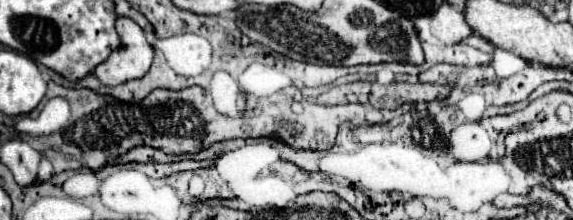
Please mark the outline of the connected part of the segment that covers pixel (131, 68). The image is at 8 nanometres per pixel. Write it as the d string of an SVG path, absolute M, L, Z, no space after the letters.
M118 17L116 31L122 39L122 47L112 51L110 59L96 65L94 69L94 75L104 85L120 85L142 77L150 69L154 57L154 47L146 41L144 31L132 19Z

